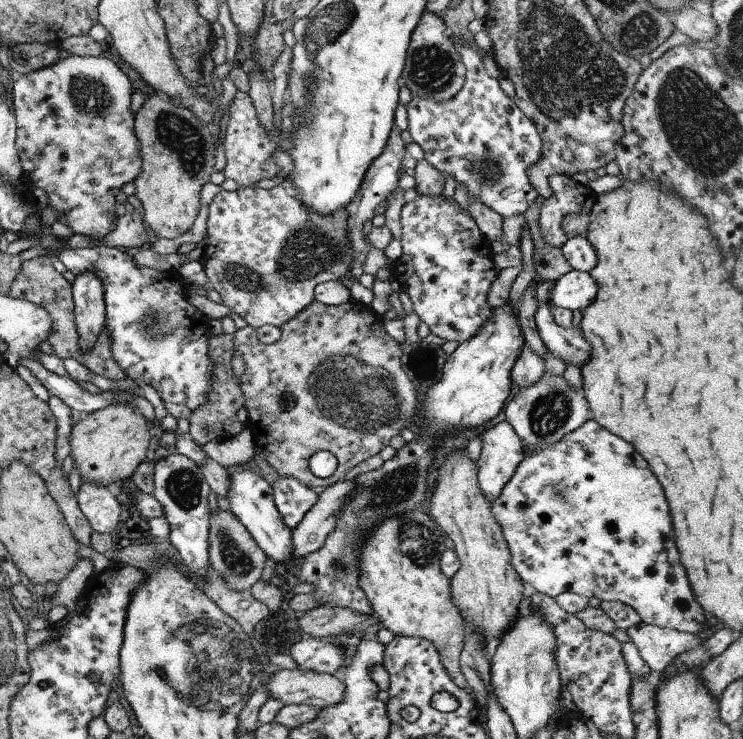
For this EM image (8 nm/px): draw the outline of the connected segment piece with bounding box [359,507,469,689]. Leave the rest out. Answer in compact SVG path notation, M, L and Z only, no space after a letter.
M420 507L403 512L402 515L388 517L375 526L374 532L359 550L359 585L370 601L373 614L381 620L384 628L398 636L422 637L432 641L454 684L461 689L468 689L469 684L460 666L460 652L468 627L461 610L453 601L451 579L441 569L441 556L446 550L444 540L447 537L442 527Z

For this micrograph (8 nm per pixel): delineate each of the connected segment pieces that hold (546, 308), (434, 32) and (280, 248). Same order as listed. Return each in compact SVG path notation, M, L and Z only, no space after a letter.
M542 303L537 308L535 321L547 350L552 352L556 358L563 360L566 366L574 364L580 368L587 363L593 351L592 346L578 329L565 329L556 324L550 303Z
M424 11L420 22L412 31L401 74L402 86L407 86L412 96L435 101L448 102L464 86L467 68L460 53L446 34L446 25L436 13Z
M278 185L272 189L263 189L260 187L240 187L235 191L220 191L214 200L209 205L209 215L207 218L207 236L208 241L204 247L204 252L201 255L200 261L203 264L204 272L209 276L210 282L213 284L215 290L224 300L224 305L229 306L232 312L236 312L246 320L247 324L252 328L260 328L264 324L272 324L272 326L281 327L287 320L296 316L301 310L304 310L310 303L315 300L315 288L319 283L328 281L345 281L345 275L349 272L357 255L362 254L353 249L351 240L349 239L348 220L338 221L332 216L319 215L317 212L307 209L299 200L294 196L290 196L288 192Z

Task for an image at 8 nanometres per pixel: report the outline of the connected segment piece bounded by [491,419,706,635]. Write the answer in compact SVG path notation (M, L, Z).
M593 419L587 420L580 428L568 433L560 442L552 446L544 445L542 449L524 446L524 450L525 459L520 461L514 476L502 489L500 496L497 496L491 504L492 514L502 527L507 540L512 566L520 575L523 583L530 584L540 594L554 598L565 592L573 592L585 596L586 599L595 596L601 601L623 602L635 608L642 622L646 624L695 635L702 632L706 628L704 610L700 608L700 604L696 604L696 598L694 598L694 594L690 590L690 584L688 584L688 578L686 578L686 570L680 564L680 554L678 554L674 538L672 538L672 518L670 518L670 512L668 512L670 508L668 508L668 502L664 498L664 490L660 488L660 484L658 484L654 472L650 470L648 462L639 452L636 452L631 443L627 443L623 438L612 434Z

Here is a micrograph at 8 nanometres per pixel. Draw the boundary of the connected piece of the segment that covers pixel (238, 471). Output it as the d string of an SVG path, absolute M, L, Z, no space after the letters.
M252 466L233 467L230 474L231 483L227 497L230 500L231 511L248 529L250 536L268 557L272 558L276 564L289 564L293 559L292 530L285 524L282 515L276 508L273 486L268 484Z

